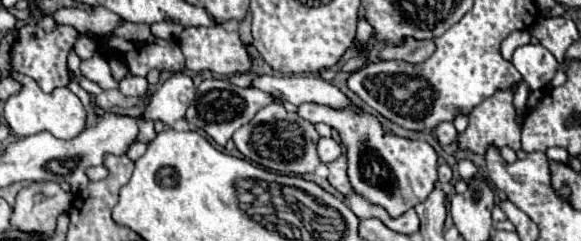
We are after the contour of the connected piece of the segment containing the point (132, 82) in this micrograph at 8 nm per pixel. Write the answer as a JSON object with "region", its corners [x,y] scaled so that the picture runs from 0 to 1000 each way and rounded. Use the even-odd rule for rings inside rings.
{"region":[[[219,315],[205,340],[205,373],[215,390],[215,398],[250,398],[253,390],[253,332],[250,324],[239,324],[239,315]]]}

